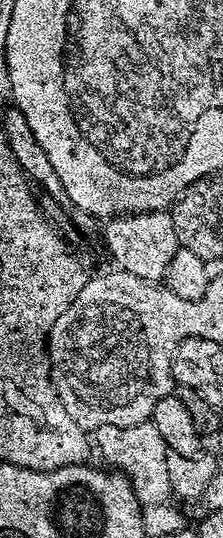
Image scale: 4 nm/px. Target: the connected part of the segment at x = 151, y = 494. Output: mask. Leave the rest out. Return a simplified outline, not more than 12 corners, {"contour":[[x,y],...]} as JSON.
{"contour":[[152,420],[99,427],[95,449],[142,506],[173,491],[170,451]]}

